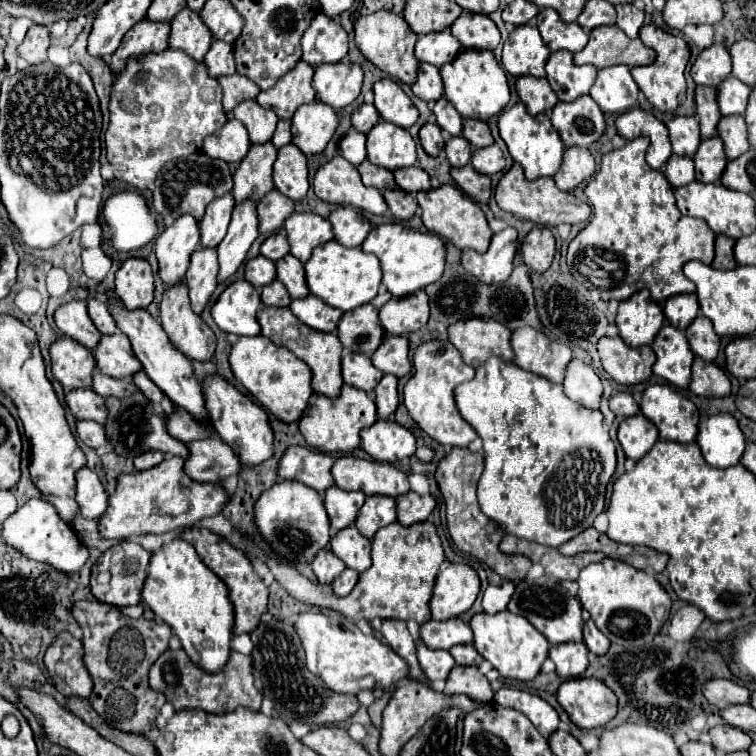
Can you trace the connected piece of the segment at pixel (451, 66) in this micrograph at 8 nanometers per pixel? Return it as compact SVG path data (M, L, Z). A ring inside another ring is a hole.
M462 50L456 60L444 64L440 68L440 76L444 80L444 94L460 112L462 118L488 120L498 114L510 100L510 88L504 70L498 66L496 58L488 50Z

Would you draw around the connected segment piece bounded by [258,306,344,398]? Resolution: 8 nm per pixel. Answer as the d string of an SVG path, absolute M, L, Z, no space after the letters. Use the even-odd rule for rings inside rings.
M264 306L258 312L258 322L260 322L262 334L266 338L270 338L274 344L288 348L290 352L294 352L298 358L302 358L312 368L314 392L330 396L330 398L340 396L340 388L344 382L342 382L342 364L340 364L342 344L340 344L338 336L318 332L318 330L308 328L306 324L300 324L300 320L296 320L296 316L292 316L290 308L268 308L268 306Z

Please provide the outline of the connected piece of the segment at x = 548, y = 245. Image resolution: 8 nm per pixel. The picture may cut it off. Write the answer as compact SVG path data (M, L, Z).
M532 228L520 246L524 264L532 272L540 272L540 274L550 268L554 252L556 252L556 244L550 228Z

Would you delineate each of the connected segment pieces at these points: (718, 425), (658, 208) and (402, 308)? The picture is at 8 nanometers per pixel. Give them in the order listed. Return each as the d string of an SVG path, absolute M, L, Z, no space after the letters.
M714 414L702 420L696 442L704 460L714 468L734 466L746 448L746 438L732 414Z
M640 136L632 142L626 142L624 148L612 150L602 156L598 174L592 176L584 194L592 204L592 220L584 226L578 236L568 246L568 268L572 276L586 288L598 288L604 302L608 300L628 300L636 292L640 276L646 268L652 268L656 284L652 286L652 298L664 302L674 294L694 292L694 284L684 276L682 266L688 260L700 260L710 264L714 260L714 238L716 234L704 224L704 220L686 218L676 208L672 186L660 170L652 170L644 160L648 148L648 138Z
M416 292L408 298L392 298L380 308L380 322L388 334L406 336L426 326L430 314L426 292Z

